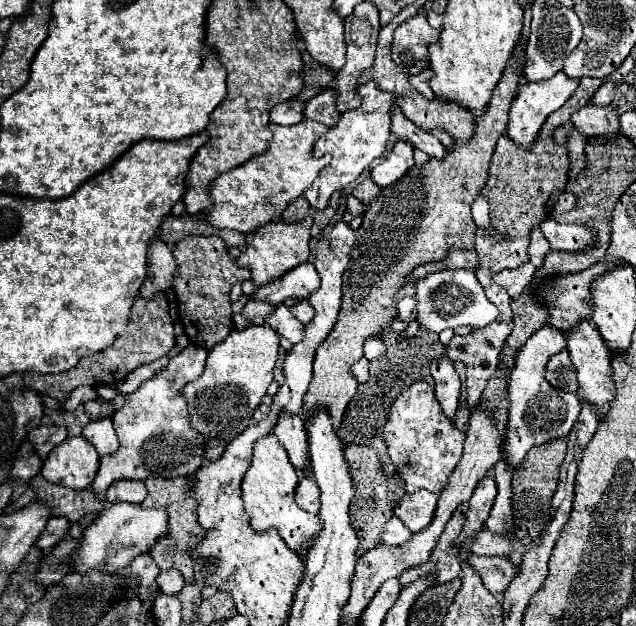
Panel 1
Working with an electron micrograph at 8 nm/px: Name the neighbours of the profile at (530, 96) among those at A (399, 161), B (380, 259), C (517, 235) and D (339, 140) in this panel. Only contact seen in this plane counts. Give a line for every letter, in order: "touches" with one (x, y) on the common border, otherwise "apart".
A: apart
B: touches (510, 106)
C: touches (543, 123)
D: apart

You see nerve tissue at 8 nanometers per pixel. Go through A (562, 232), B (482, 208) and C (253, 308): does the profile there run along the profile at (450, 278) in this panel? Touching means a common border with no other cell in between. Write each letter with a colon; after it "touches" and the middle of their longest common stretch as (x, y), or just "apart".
A: apart
B: apart
C: apart

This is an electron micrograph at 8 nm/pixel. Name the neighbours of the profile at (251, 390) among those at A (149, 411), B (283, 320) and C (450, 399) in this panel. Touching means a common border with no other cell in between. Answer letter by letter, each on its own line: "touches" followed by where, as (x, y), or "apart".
A: touches (186, 402)
B: touches (271, 327)
C: apart

